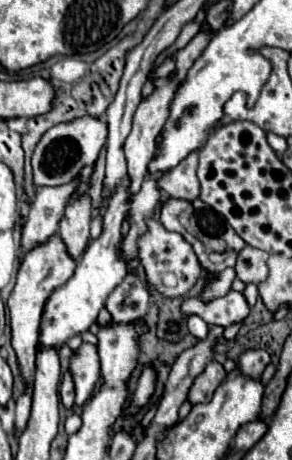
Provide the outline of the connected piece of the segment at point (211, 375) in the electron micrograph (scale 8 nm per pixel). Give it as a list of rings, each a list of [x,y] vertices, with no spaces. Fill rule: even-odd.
[[[210,362],[210,364],[206,366],[206,370],[194,380],[194,386],[190,388],[190,394],[188,394],[188,402],[190,402],[192,406],[210,402],[214,390],[220,386],[220,382],[222,382],[224,378],[226,378],[226,372],[224,372],[222,364]]]

